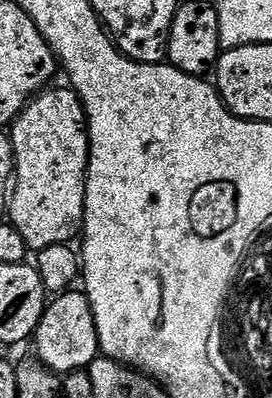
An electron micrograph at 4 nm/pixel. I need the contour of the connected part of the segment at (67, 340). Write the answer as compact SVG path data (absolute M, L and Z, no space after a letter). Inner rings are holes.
M66 292L58 294L45 307L45 315L37 326L35 343L36 357L49 370L54 370L59 376L83 370L99 357L97 344L97 325L88 298L84 293Z

